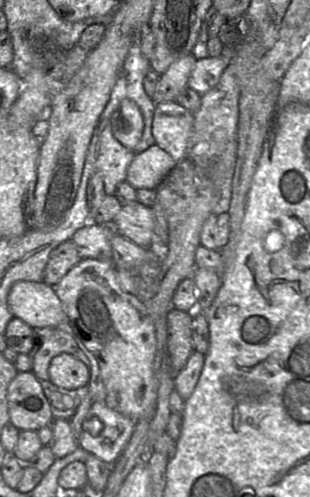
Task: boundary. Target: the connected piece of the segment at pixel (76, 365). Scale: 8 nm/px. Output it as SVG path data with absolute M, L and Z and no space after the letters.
M67 353L51 359L48 375L52 384L66 390L87 387L90 379L88 367L81 360Z

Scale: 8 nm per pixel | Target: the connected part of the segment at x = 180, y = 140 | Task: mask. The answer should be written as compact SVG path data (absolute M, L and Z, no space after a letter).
M176 101L156 105L152 124L156 145L169 153L177 163L189 154L193 121L193 113Z

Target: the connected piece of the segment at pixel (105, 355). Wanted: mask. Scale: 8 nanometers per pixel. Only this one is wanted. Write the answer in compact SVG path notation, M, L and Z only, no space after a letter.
M86 258L80 260L52 287L62 302L74 338L82 341L99 364L107 406L135 422L151 420L159 386L154 373L154 323L144 304L133 294L122 290L117 272L112 259Z

